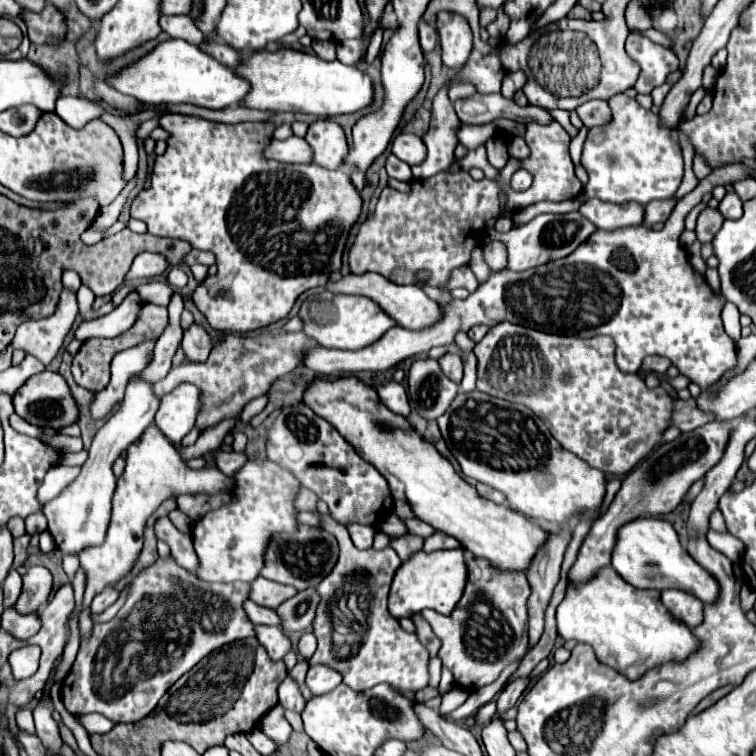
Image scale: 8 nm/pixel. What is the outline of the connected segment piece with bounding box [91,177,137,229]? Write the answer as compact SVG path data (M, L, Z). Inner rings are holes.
M133 177L133 179L125 185L125 189L121 191L121 195L119 195L111 205L99 209L99 213L97 213L97 217L95 217L95 221L93 221L91 227L95 227L95 229L105 229L105 227L111 227L111 225L119 219L119 213L121 213L121 209L123 209L123 205L125 205L129 193L133 191L135 181L137 181L137 179L136 177Z

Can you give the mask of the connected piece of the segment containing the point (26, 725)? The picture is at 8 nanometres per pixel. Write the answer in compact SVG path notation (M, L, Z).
M21 707L21 709L17 711L17 725L19 725L21 731L29 731L29 733L35 731L35 725L33 725L33 713L31 713L29 707Z

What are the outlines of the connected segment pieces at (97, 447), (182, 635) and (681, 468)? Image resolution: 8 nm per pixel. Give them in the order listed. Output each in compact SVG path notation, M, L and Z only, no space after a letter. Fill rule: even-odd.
M139 373L129 377L125 397L119 403L117 411L97 431L79 477L57 499L45 505L49 533L53 535L55 545L61 549L61 553L79 553L83 547L103 543L103 535L107 531L111 515L111 495L115 491L115 475L111 471L111 463L121 455L121 451L125 451L135 439L139 439L141 431L147 425L153 423L159 403L161 399L155 395L153 383L145 381Z
M171 555L159 557L151 567L133 577L125 605L115 619L93 625L90 607L79 617L81 637L89 637L89 633L91 637L81 641L77 659L61 681L65 709L75 717L101 713L113 723L141 721L157 707L165 691L203 657L227 643L255 635L253 623L243 615L241 607L241 601L247 599L247 587L247 583L201 581L179 567ZM175 653L183 653L183 657L175 661ZM163 661L175 661L177 665L173 663L163 671ZM107 677L115 679L115 687L103 687Z
M707 423L703 427L697 427L695 431L681 433L671 443L663 443L655 447L643 461L639 461L631 473L625 475L623 485L615 499L611 501L609 509L591 525L575 565L569 569L569 579L571 583L587 583L591 581L599 569L611 565L611 553L617 543L617 533L623 525L641 519L641 517L659 517L665 513L671 513L689 487L697 481L703 479L707 469L711 469L719 459L723 457L723 447L727 445L727 435L731 433L733 423Z

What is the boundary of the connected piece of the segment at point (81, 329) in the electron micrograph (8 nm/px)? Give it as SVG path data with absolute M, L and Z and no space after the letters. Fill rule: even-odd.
M131 291L123 303L119 307L115 307L111 313L97 317L93 321L85 321L77 327L75 331L75 339L87 341L91 337L117 337L121 333L125 333L139 317L141 309L143 309L145 299L137 293Z

